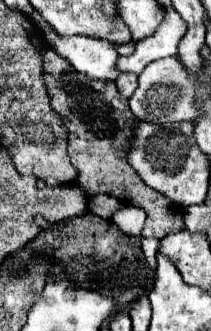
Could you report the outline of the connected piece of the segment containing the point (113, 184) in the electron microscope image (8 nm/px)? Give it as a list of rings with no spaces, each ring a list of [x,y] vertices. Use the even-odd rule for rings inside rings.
[[[53,49],[43,51],[45,61],[45,83],[51,95],[53,109],[61,115],[63,123],[69,129],[69,157],[75,169],[79,171],[77,183],[89,195],[107,193],[117,197],[125,205],[135,205],[145,209],[147,221],[143,229],[143,237],[163,239],[169,231],[183,231],[183,207],[171,203],[165,195],[147,187],[143,179],[133,171],[127,163],[129,145],[135,137],[137,125],[141,123],[129,109],[129,99],[123,97],[115,83],[109,81],[93,81],[77,75],[69,63],[65,63]]]

